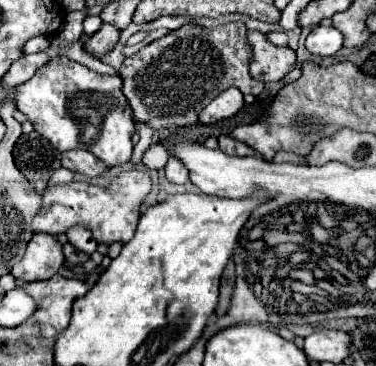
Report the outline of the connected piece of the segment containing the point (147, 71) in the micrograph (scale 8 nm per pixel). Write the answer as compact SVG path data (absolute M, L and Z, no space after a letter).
M241 21L211 29L183 25L181 29L155 39L135 55L125 57L119 75L123 79L123 95L133 109L135 121L149 125L155 131L195 125L199 121L197 113L227 87L259 95L265 85L249 75L253 53L245 35L247 27Z

